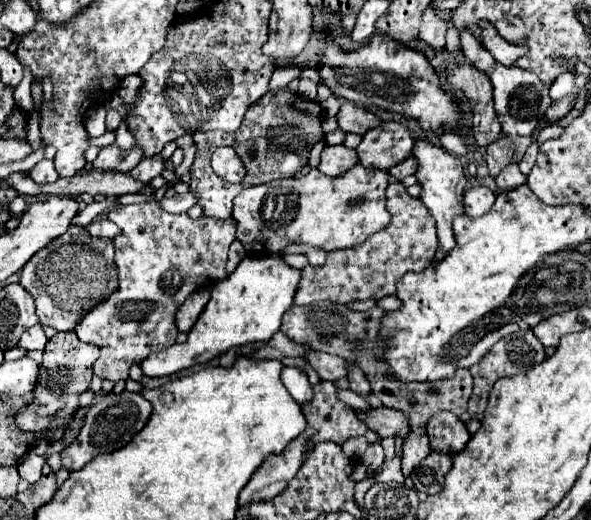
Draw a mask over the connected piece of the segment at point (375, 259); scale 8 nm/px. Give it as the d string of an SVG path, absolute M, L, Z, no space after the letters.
M395 182L387 188L387 212L391 214L391 222L367 238L363 246L329 252L327 262L321 268L305 266L295 292L295 304L311 304L321 300L341 304L365 298L379 300L383 296L395 294L395 282L405 272L425 270L433 262L439 246L431 212L423 206L423 202L411 198L401 182Z

